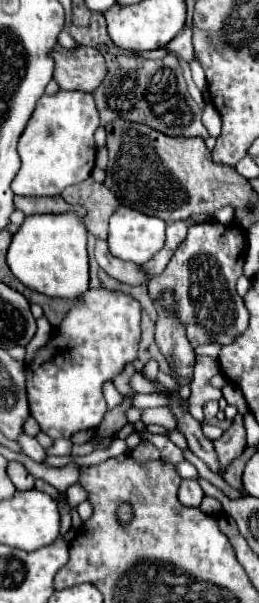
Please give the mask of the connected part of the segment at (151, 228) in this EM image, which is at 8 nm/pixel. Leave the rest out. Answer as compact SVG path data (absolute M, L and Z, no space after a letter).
M120 205L110 217L108 249L118 259L144 265L164 247L164 229L162 219Z

